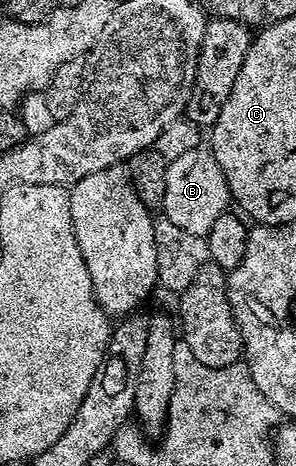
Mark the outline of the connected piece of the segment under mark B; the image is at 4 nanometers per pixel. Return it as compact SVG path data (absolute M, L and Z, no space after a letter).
M202 146L180 151L170 162L163 169L162 214L173 221L173 225L181 225L181 229L189 233L206 236L213 221L221 217L228 210L227 203L232 202L225 177L210 150Z

